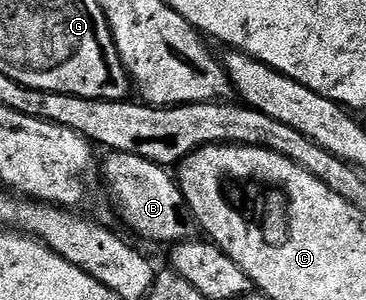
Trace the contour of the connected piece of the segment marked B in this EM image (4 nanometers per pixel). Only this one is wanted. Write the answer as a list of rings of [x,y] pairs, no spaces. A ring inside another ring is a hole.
[[[110,152],[103,163],[103,179],[124,221],[143,239],[174,245],[200,234],[199,218],[183,196],[176,176],[166,167],[133,153]]]

